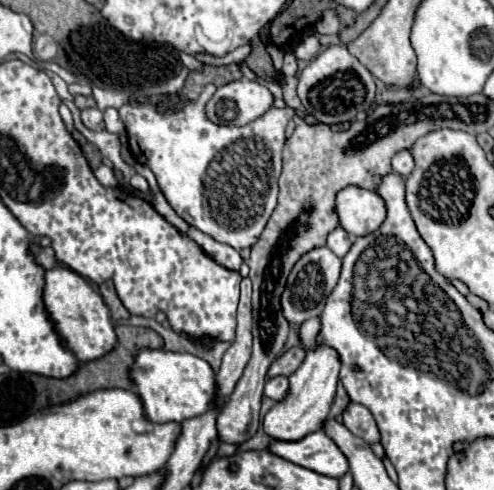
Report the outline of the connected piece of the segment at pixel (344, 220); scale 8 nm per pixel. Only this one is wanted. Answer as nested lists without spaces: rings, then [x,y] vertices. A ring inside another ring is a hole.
[[[349,185],[335,197],[339,225],[351,235],[361,237],[373,233],[385,221],[383,199],[369,189]]]

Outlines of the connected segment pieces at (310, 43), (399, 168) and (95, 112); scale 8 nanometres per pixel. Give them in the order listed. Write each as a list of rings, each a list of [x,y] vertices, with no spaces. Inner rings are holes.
[[[309,35],[309,37],[301,39],[301,43],[293,49],[293,53],[295,53],[295,57],[297,57],[299,61],[309,61],[309,59],[313,59],[313,57],[317,55],[317,51],[319,51],[319,41],[317,41],[315,35]]]
[[[403,149],[399,151],[395,157],[393,157],[393,171],[407,177],[411,171],[413,171],[413,157],[411,157],[411,151],[409,149]]]
[[[83,109],[81,111],[81,119],[83,119],[83,125],[91,131],[101,131],[105,129],[105,123],[103,123],[103,113],[99,109]]]

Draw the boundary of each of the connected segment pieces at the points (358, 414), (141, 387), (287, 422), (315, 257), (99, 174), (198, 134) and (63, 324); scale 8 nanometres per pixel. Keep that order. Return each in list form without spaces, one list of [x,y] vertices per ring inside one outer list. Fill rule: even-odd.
[[[349,403],[347,409],[343,411],[343,425],[359,439],[363,439],[367,445],[379,443],[381,441],[381,433],[379,427],[373,419],[373,415],[369,413],[367,407],[359,405],[359,403]]]
[[[139,349],[129,377],[143,403],[143,415],[153,423],[181,423],[205,413],[215,399],[215,373],[207,361],[189,353]]]
[[[317,347],[315,351],[307,351],[301,367],[289,375],[289,395],[285,401],[277,403],[263,419],[263,429],[273,439],[297,441],[311,431],[321,429],[321,423],[329,415],[329,405],[333,403],[337,381],[339,381],[339,359],[335,351],[329,347]]]
[[[317,247],[317,249],[311,249],[309,253],[305,253],[291,269],[291,275],[287,279],[287,287],[281,297],[285,319],[289,323],[301,325],[303,321],[307,321],[311,317],[317,317],[323,311],[325,299],[329,297],[329,293],[337,285],[339,271],[341,271],[341,259],[333,251],[329,251],[329,247]]]
[[[101,165],[101,167],[97,167],[93,173],[95,173],[95,177],[97,177],[97,181],[99,181],[101,185],[105,185],[105,187],[117,187],[117,179],[115,179],[111,167]]]
[[[205,85],[195,101],[179,97],[167,111],[159,111],[151,101],[127,103],[119,109],[119,115],[125,123],[131,151],[137,157],[145,157],[145,165],[155,173],[175,213],[191,227],[239,251],[257,243],[277,205],[281,151],[287,123],[295,117],[295,111],[291,107],[271,107],[243,127],[215,125],[203,109],[213,93],[215,85]]]
[[[53,267],[45,271],[45,287],[43,287],[43,303],[49,319],[53,321],[53,329],[57,331],[63,347],[73,351],[79,361],[99,359],[109,353],[115,345],[115,331],[111,323],[111,315],[103,297],[93,291],[93,287],[69,267]]]

